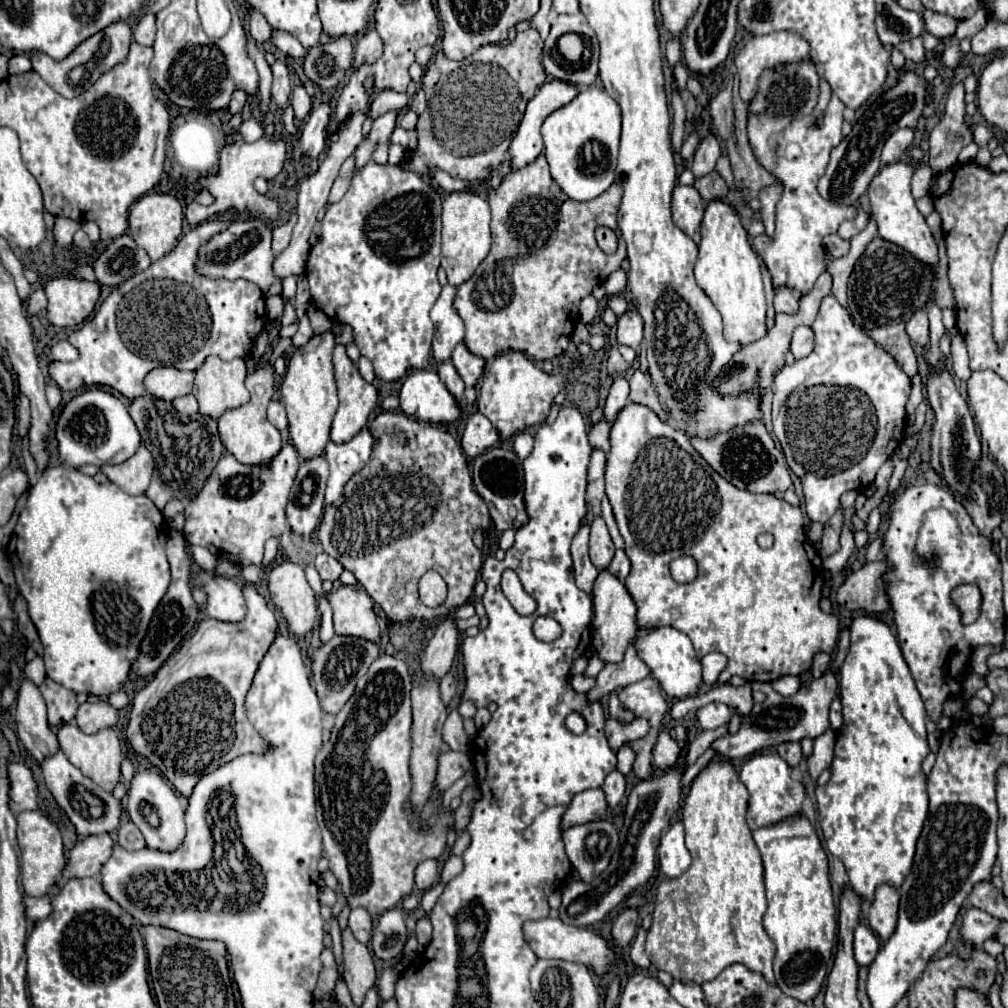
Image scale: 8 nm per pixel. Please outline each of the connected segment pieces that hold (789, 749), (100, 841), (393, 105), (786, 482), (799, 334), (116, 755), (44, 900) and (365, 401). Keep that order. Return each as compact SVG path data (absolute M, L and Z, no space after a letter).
M783 742L783 744L777 746L777 752L779 752L779 756L781 756L789 766L797 766L799 760L803 758L799 742Z
M111 834L87 836L71 850L67 858L67 868L63 872L65 878L97 878L101 874L103 864L111 858L115 848L115 840Z
M383 90L383 92L379 92L379 94L373 96L373 102L369 106L367 116L371 116L375 120L381 114L391 112L391 110L401 112L407 106L407 102L409 102L407 94L399 94L399 92L393 92L393 90Z
M755 420L745 426L735 426L725 432L717 432L711 438L689 436L689 442L709 462L709 466L715 472L719 472L725 480L729 480L733 486L741 490L747 490L747 492L781 490L785 492L791 486L789 466L785 462L783 450L775 446L771 434L765 430L761 420Z
M809 326L795 328L793 338L791 338L791 352L793 352L793 356L799 360L799 358L809 356L811 350L813 350L813 330Z
M69 722L69 724L63 724L57 730L57 738L59 738L61 750L65 752L65 756L69 758L69 762L73 766L77 766L87 778L91 778L103 790L113 792L115 784L121 780L121 770L119 770L119 764L121 764L121 740L117 738L113 728L105 728L105 730L99 730L97 734L89 736L89 734L83 734L75 722Z
M25 896L25 906L27 906L29 920L33 920L33 922L43 920L51 912L51 896L41 896L41 898Z
M337 346L333 350L333 368L335 368L335 382L339 388L339 410L337 410L333 426L331 426L331 442L343 444L343 442L351 440L367 424L367 418L369 418L371 410L377 406L379 396L377 396L375 386L361 378L357 366L349 360L345 346Z

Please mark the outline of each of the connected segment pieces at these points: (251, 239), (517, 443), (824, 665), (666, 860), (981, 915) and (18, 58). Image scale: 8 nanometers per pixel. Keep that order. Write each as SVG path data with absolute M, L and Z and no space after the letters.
M237 220L225 232L217 234L207 246L201 248L197 270L209 278L237 280L245 278L257 284L269 298L281 296L281 280L273 274L275 254L271 250L271 224L263 220Z
M519 432L519 434L515 436L515 440L513 440L513 450L515 450L515 454L517 454L521 460L525 460L525 458L531 454L531 448L533 448L533 436L531 436L531 432Z
M819 652L819 654L815 656L815 660L813 660L813 666L811 666L813 678L821 678L823 672L829 668L829 664L831 664L831 656L825 654L825 652Z
M673 822L659 842L659 866L665 876L677 878L691 866L691 854L685 846L681 822Z
M967 908L963 912L963 922L961 922L961 938L965 944L973 948L981 948L983 942L991 936L995 936L999 926L999 920L993 918L991 914L979 910L979 908Z
M15 54L9 58L9 74L23 74L31 70L31 60L27 54Z

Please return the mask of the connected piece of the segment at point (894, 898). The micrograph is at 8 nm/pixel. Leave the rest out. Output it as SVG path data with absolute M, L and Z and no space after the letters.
M883 884L875 892L875 900L869 912L871 930L881 938L887 940L897 926L897 910L899 910L899 894L893 886Z

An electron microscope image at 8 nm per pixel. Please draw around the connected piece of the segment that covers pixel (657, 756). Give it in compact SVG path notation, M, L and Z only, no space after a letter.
M661 730L659 732L659 740L657 740L657 746L653 750L653 762L657 768L673 768L679 760L679 754L681 754L681 748L679 744L671 738L669 730Z

